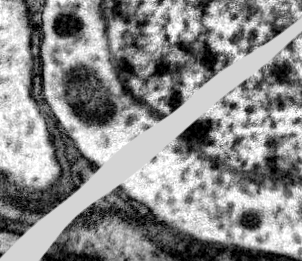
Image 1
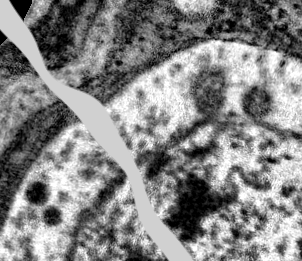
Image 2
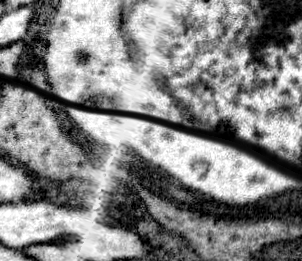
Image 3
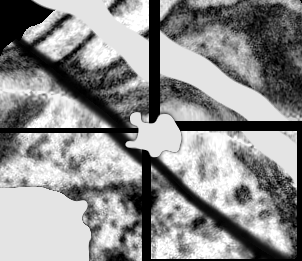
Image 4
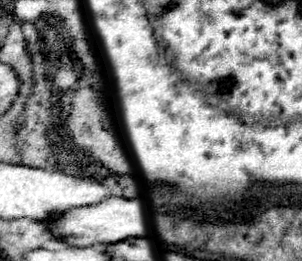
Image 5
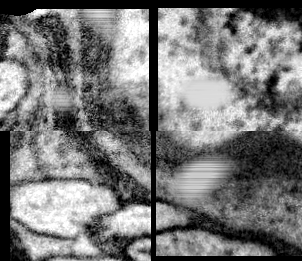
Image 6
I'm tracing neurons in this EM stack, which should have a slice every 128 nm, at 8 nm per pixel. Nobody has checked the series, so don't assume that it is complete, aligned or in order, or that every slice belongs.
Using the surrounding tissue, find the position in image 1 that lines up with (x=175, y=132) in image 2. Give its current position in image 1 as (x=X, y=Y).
(x=147, y=106)

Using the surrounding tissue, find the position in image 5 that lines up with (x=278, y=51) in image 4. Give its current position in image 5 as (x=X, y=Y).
(x=27, y=100)

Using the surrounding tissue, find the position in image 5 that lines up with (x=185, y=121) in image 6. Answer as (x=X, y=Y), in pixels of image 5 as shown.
(x=160, y=118)

